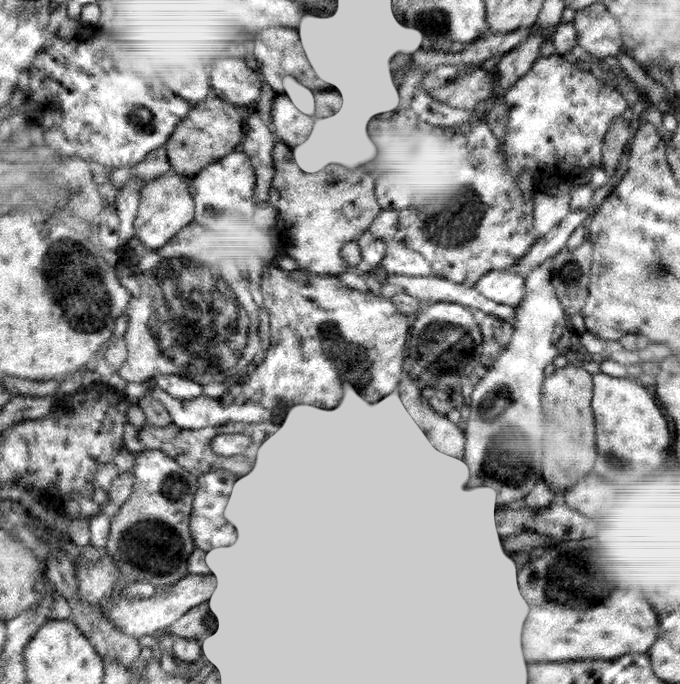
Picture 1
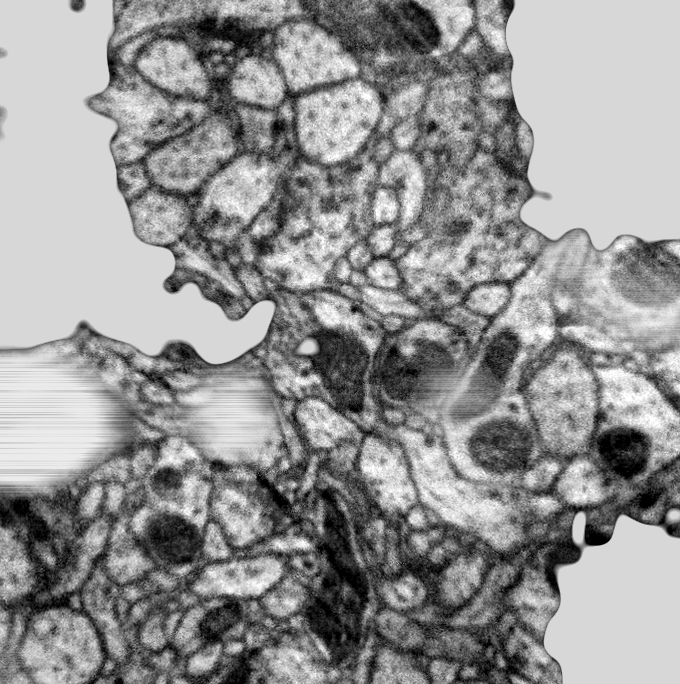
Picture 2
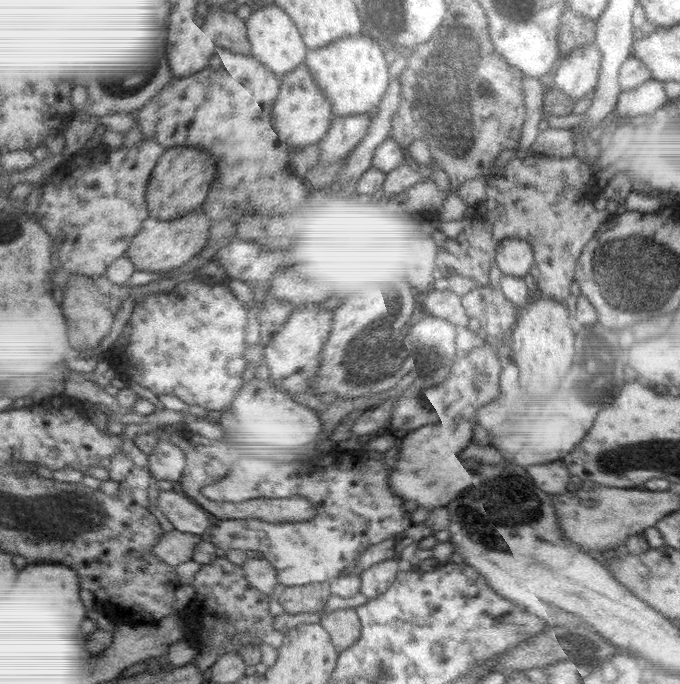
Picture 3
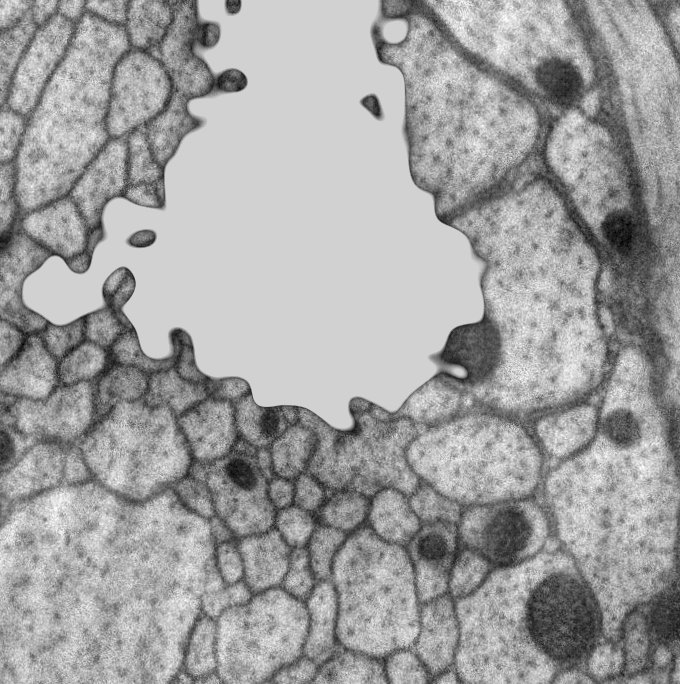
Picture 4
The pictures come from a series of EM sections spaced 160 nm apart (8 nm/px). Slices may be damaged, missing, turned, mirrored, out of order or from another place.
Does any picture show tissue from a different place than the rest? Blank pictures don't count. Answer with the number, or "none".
4

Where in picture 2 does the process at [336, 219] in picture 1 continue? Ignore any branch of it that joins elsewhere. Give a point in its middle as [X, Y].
[326, 212]

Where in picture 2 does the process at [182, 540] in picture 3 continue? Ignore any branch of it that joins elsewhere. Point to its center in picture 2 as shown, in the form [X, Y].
[127, 563]

